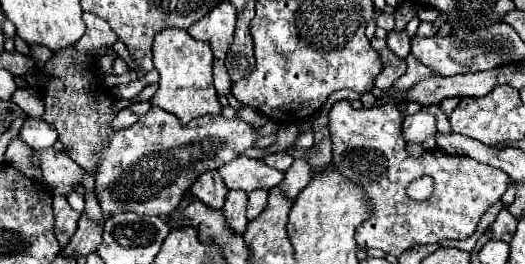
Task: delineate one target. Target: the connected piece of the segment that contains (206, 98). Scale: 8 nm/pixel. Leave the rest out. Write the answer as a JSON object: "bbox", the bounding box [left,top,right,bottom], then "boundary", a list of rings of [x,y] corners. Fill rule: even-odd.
{"bbox":[152,29,222,125],"boundary":[[[164,29],[154,37],[154,67],[160,71],[158,91],[152,105],[178,117],[180,125],[188,125],[196,117],[218,117],[222,105],[212,83],[212,49],[204,41],[192,39],[184,29]]]}

